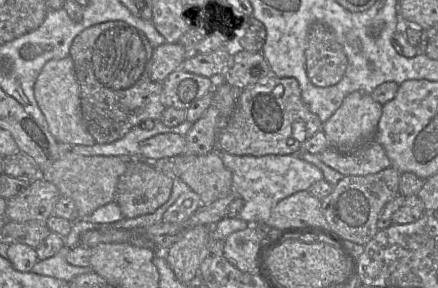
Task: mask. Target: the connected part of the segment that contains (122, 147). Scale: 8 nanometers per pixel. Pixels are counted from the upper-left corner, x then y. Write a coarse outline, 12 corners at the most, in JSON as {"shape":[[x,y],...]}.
{"shape":[[185,121],[167,127],[139,126],[109,144],[64,145],[84,156],[120,156],[142,159],[140,144],[165,133],[186,136],[193,124]]}

